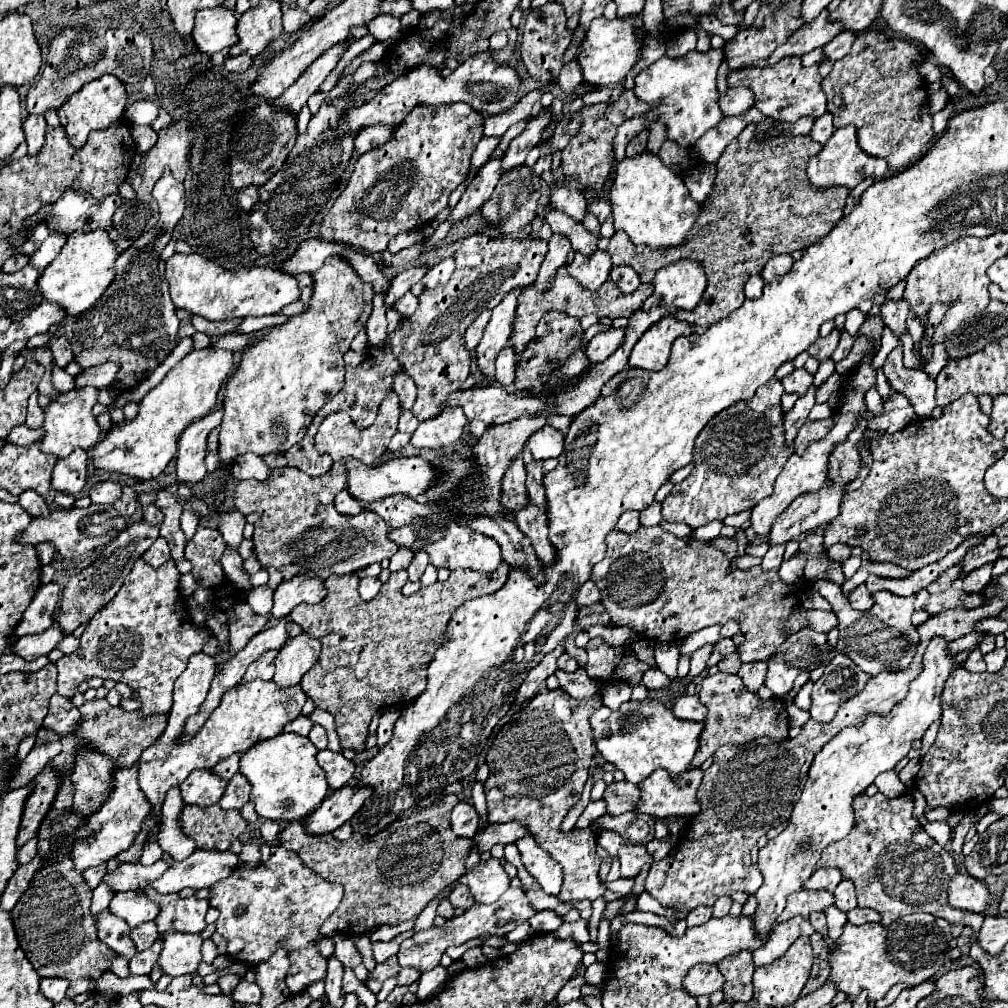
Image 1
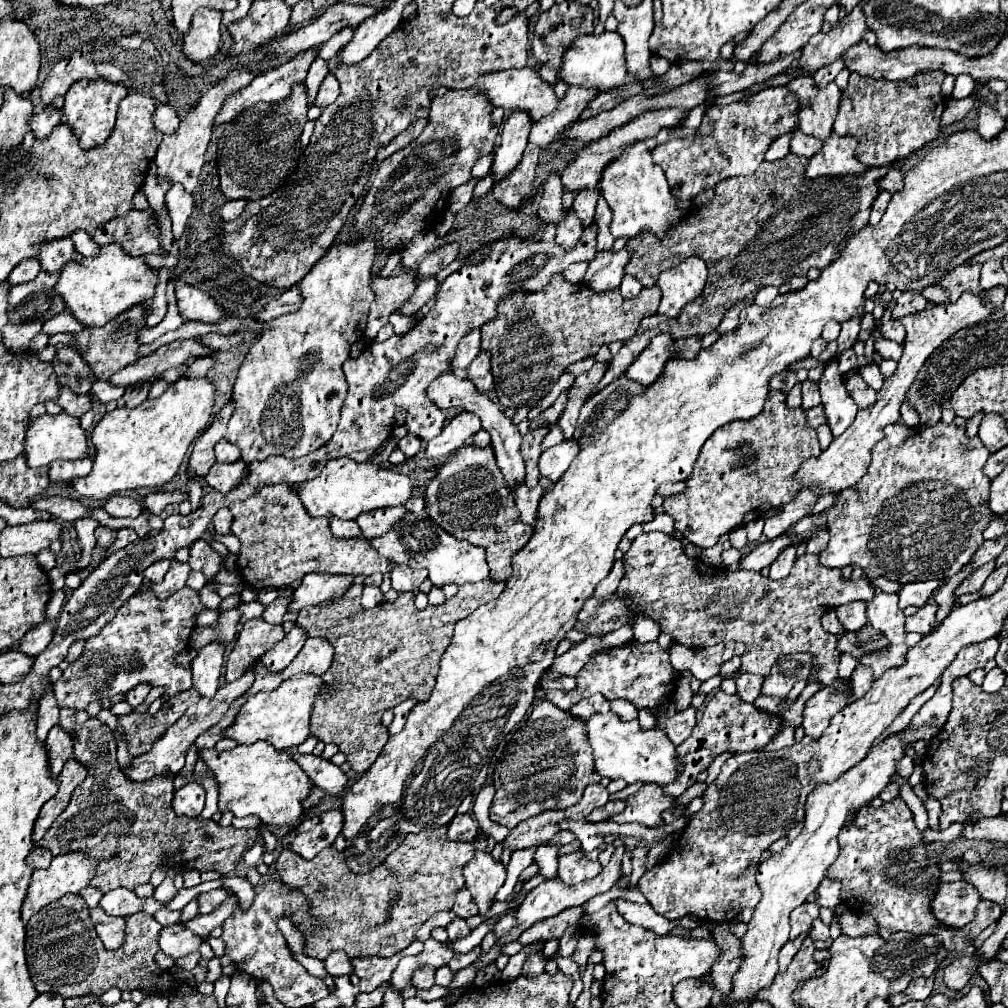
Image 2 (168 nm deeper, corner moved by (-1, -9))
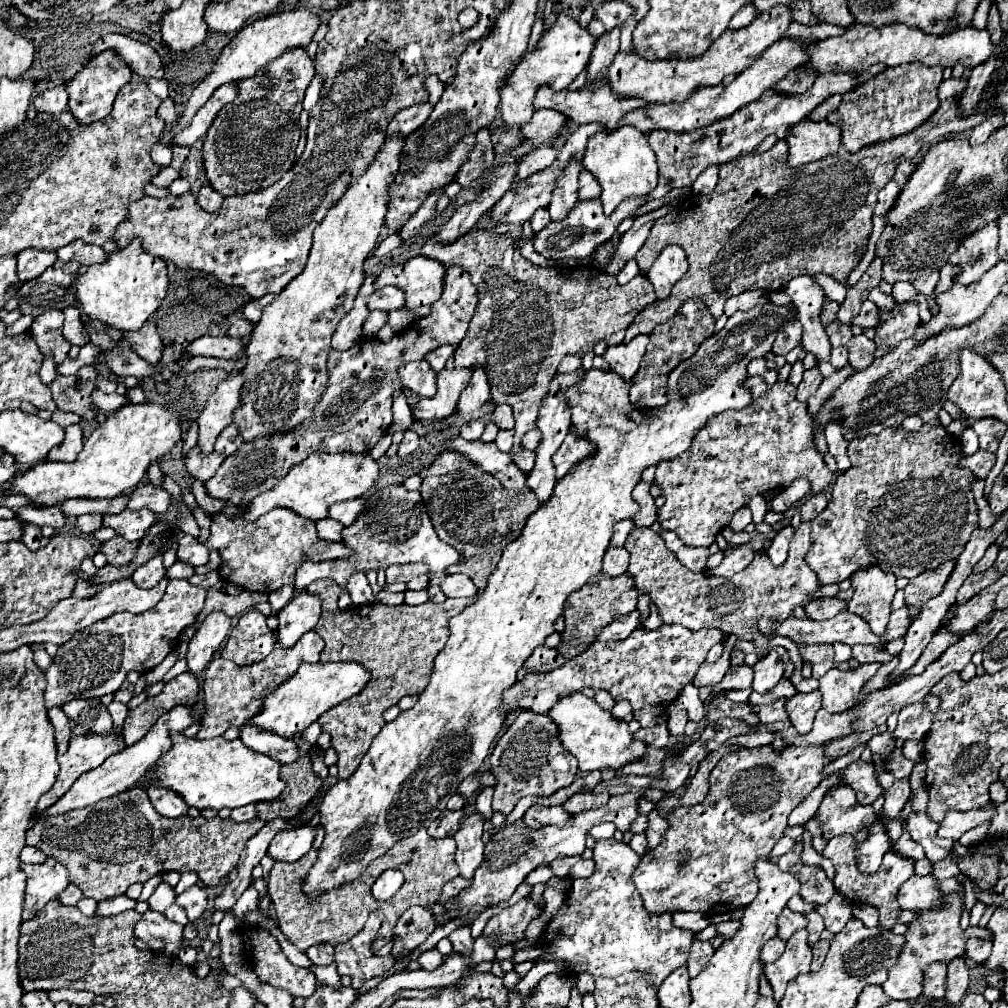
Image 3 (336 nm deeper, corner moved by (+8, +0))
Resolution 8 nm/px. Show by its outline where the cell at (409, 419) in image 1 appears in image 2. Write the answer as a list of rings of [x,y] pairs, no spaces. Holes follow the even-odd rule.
[[[409,433],[409,435],[405,435],[403,439],[397,441],[397,447],[399,447],[407,457],[413,457],[417,451],[421,451],[421,439]]]

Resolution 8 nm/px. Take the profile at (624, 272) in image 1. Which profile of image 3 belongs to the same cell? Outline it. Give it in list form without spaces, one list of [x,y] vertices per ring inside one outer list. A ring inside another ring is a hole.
[[[632,258],[632,260],[628,260],[628,264],[620,270],[620,274],[616,276],[618,278],[618,284],[628,284],[634,276],[638,276],[640,274],[640,268],[638,268],[638,264],[636,264],[636,260]]]

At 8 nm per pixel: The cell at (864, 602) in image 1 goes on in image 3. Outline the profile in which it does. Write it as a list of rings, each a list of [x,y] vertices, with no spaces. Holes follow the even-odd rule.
[[[822,598],[822,600],[812,600],[808,606],[804,606],[804,612],[810,620],[830,620],[844,608],[846,602],[838,598]]]

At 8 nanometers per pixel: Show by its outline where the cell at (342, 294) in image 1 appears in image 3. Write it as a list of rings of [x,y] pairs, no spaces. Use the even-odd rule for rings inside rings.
[[[394,134],[384,140],[380,146],[376,158],[366,168],[366,172],[360,178],[354,178],[342,198],[328,210],[326,218],[316,226],[314,230],[314,244],[310,250],[308,264],[304,272],[278,294],[272,304],[266,306],[262,312],[262,320],[258,326],[254,326],[254,332],[250,336],[246,356],[248,364],[242,370],[246,376],[246,390],[242,394],[242,406],[234,412],[234,424],[242,432],[246,442],[252,442],[254,438],[262,434],[274,434],[274,432],[290,432],[298,422],[302,422],[306,416],[310,416],[310,410],[320,402],[322,390],[326,388],[326,358],[330,352],[330,338],[336,330],[338,322],[350,312],[354,298],[364,282],[364,260],[370,256],[374,246],[378,244],[380,228],[384,224],[386,208],[388,208],[388,188],[394,182],[394,176],[400,168],[400,154],[404,148],[404,138]]]

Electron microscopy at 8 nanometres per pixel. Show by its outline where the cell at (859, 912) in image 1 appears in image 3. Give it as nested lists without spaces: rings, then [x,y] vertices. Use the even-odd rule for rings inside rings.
[[[836,892],[830,902],[816,906],[816,912],[824,918],[826,930],[838,934],[846,926],[846,922],[852,918],[852,904],[850,900],[846,900],[842,894]]]

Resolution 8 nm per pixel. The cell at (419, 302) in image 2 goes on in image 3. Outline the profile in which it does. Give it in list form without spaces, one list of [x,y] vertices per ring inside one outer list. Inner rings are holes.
[[[384,286],[366,300],[366,306],[368,310],[400,310],[404,306],[404,294],[396,286]]]

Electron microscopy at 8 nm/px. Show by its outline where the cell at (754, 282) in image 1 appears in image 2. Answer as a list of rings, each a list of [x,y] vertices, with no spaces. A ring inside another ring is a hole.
[[[763,287],[757,295],[755,295],[755,305],[761,305],[761,307],[767,307],[767,303],[771,303],[775,299],[775,295],[779,293],[777,287]]]

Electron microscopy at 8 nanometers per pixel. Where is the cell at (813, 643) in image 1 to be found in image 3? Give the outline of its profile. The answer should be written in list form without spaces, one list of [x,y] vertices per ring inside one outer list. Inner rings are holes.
[[[774,648],[766,658],[758,660],[754,666],[754,684],[752,688],[760,694],[770,692],[784,676],[784,666],[788,662],[788,650],[786,648]]]

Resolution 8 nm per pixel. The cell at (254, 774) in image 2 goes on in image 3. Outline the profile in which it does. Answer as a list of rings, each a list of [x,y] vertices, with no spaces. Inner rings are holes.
[[[172,732],[172,748],[158,760],[154,772],[140,778],[138,786],[148,788],[150,784],[158,784],[162,788],[170,788],[184,798],[188,806],[198,810],[202,808],[238,808],[250,802],[274,800],[282,794],[284,782],[280,780],[280,764],[266,754],[258,754],[242,744],[240,738],[226,740],[226,738],[212,738],[212,740],[198,740],[188,738],[182,732]]]

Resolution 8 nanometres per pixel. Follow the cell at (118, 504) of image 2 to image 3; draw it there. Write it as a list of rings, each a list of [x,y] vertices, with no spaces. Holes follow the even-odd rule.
[[[140,486],[132,492],[130,496],[130,504],[128,510],[140,510],[140,508],[148,508],[154,514],[164,514],[172,504],[172,496],[160,488],[160,486]]]

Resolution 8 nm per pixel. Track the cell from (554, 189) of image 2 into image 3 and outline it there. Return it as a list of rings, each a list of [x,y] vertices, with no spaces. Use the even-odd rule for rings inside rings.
[[[534,146],[530,148],[524,156],[522,162],[518,166],[518,178],[528,178],[530,174],[548,168],[552,162],[556,160],[556,150],[552,146]]]

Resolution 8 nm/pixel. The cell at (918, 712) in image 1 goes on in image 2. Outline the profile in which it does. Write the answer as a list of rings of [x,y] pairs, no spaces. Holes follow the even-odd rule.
[[[929,723],[921,727],[907,725],[903,731],[893,733],[879,745],[871,747],[867,757],[849,771],[845,771],[839,779],[835,779],[833,783],[819,783],[811,791],[811,795],[807,795],[803,831],[781,853],[773,853],[757,867],[757,885],[763,897],[753,911],[753,917],[747,925],[747,933],[741,939],[745,961],[741,963],[739,971],[733,977],[733,989],[729,1001],[755,999],[755,991],[771,985],[771,979],[779,971],[777,953],[789,941],[789,913],[795,907],[799,907],[799,903],[803,903],[811,893],[817,891],[827,869],[835,863],[839,855],[837,835],[843,823],[847,821],[847,815],[851,811],[869,805],[891,783],[891,777],[897,773],[897,763],[905,757],[905,751],[915,741],[919,739],[931,741],[937,733],[939,733],[937,725]]]

